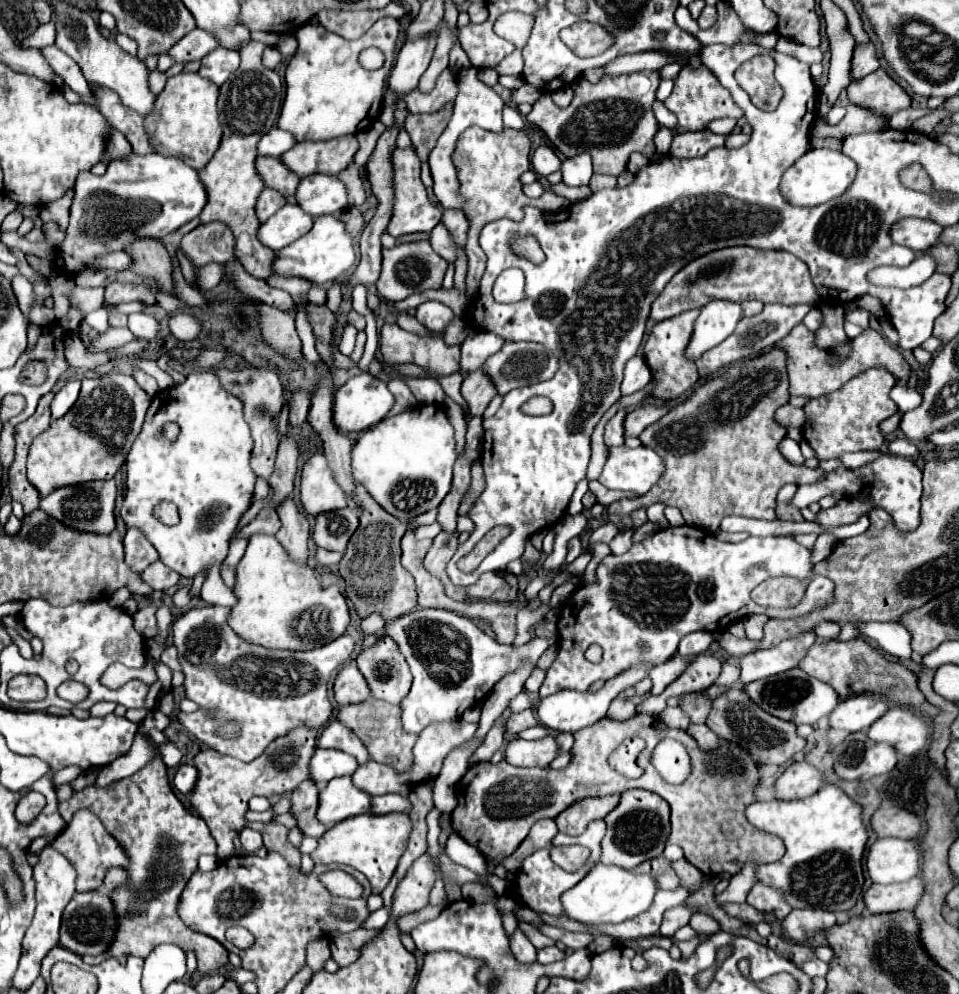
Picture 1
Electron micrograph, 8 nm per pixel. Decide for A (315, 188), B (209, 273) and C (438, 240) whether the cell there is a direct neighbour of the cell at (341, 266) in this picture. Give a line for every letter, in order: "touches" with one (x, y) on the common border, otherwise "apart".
A: touches (326, 214)
B: apart
C: apart

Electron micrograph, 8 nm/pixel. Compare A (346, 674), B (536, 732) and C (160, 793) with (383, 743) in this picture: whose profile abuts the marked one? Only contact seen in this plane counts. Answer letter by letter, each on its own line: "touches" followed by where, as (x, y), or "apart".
A: touches (355, 703)
B: apart
C: apart

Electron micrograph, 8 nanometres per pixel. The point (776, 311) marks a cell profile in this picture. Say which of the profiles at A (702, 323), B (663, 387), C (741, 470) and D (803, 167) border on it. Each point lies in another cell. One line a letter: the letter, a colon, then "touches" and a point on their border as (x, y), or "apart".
A: touches (721, 341)
B: touches (697, 369)
C: touches (740, 360)
D: apart

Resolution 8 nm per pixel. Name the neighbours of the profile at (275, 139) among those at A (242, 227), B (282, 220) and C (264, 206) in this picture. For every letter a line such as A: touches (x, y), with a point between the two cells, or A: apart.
A: touches (261, 137)
B: apart
C: apart

